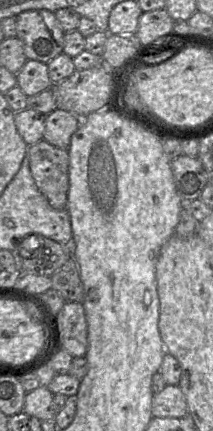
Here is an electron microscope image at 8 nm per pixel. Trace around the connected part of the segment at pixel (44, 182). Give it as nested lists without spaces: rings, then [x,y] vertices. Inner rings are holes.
[[[42,139],[29,146],[30,169],[37,187],[50,205],[66,209],[69,190],[69,152]]]

